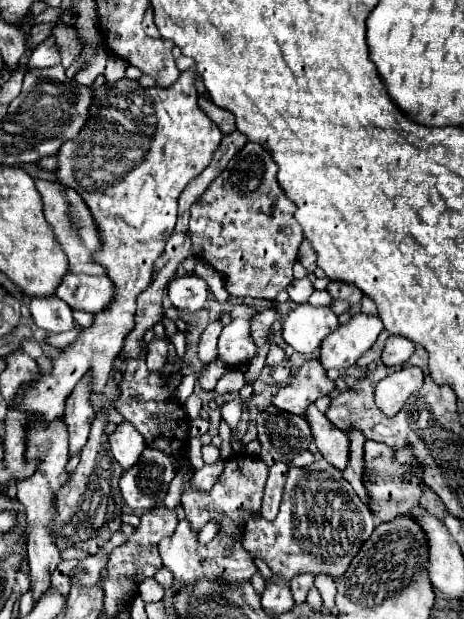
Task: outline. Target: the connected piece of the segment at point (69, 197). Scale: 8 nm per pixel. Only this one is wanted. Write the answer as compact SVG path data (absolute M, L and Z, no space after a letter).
M37 179L35 185L43 197L45 219L53 227L55 237L61 243L61 249L65 251L65 255L69 259L69 271L87 273L87 275L105 275L103 267L99 267L97 263L91 261L91 255L95 253L95 249L99 249L99 233L95 231L95 221L93 221L91 213L87 211L87 205L83 203L83 199L79 199L79 193L75 193L73 189L63 187L59 183L53 183L53 181Z

